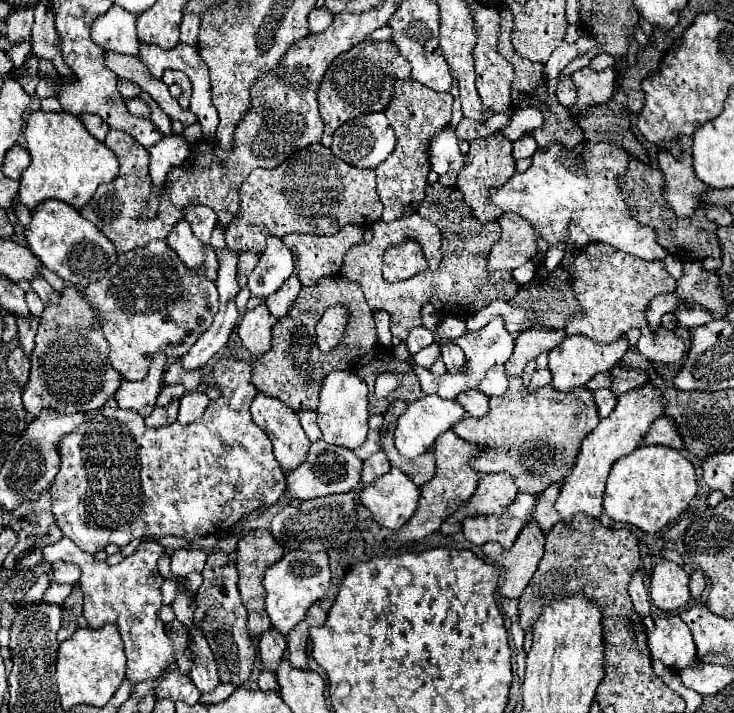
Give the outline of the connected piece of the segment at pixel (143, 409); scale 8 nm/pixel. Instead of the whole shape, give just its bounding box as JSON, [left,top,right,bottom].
[116,352,168,416]

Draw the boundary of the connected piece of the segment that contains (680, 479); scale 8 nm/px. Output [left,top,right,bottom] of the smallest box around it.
[603,445,696,534]

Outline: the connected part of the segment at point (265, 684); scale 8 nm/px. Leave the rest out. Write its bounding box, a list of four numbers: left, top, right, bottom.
[258,670,278,692]

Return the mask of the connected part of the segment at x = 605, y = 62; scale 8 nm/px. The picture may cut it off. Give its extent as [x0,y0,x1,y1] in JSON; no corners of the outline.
[590,54,614,70]

